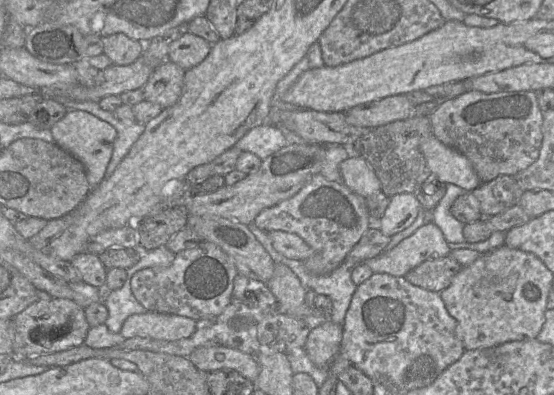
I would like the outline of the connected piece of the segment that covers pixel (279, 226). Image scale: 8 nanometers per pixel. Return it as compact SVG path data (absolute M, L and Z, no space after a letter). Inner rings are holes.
M319 172L295 195L262 210L253 224L266 233L284 231L297 234L312 249L312 254L303 261L307 271L325 275L342 265L351 249L371 227L371 217L365 198L342 182L326 179Z

